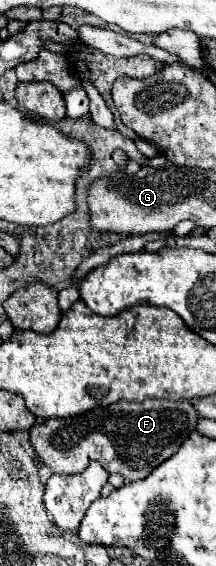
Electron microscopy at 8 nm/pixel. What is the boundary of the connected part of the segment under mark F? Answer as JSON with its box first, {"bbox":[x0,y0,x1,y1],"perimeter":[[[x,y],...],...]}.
{"bbox":[28,401,198,481],"perimeter":[[[116,401],[110,407],[98,407],[76,417],[46,419],[34,425],[28,435],[36,455],[52,473],[76,475],[84,471],[90,461],[98,461],[108,473],[120,473],[126,481],[140,481],[178,451],[180,443],[196,429],[196,421],[198,413],[190,401]]]}

